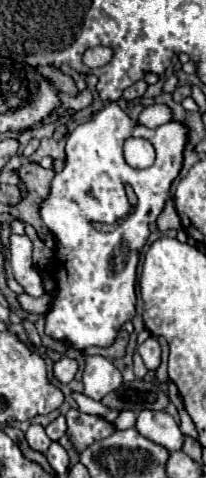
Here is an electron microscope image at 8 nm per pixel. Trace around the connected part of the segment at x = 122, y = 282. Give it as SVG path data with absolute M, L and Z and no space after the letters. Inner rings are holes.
M116 103L106 105L96 113L94 119L74 129L66 141L66 165L56 173L52 181L52 191L44 199L40 215L44 223L52 229L60 241L60 253L56 269L52 271L58 283L58 295L54 295L52 307L46 317L46 333L66 345L84 349L86 345L108 345L116 337L124 321L134 317L136 307L136 267L140 251L148 241L150 227L156 223L158 215L164 211L164 203L172 197L170 185L178 177L184 161L184 147L188 143L188 125L184 121L170 121L158 129L148 129L138 121L130 119ZM130 137L148 139L156 149L156 161L148 169L134 169L124 159L124 141ZM124 183L128 183L136 195L136 205L132 207Z

